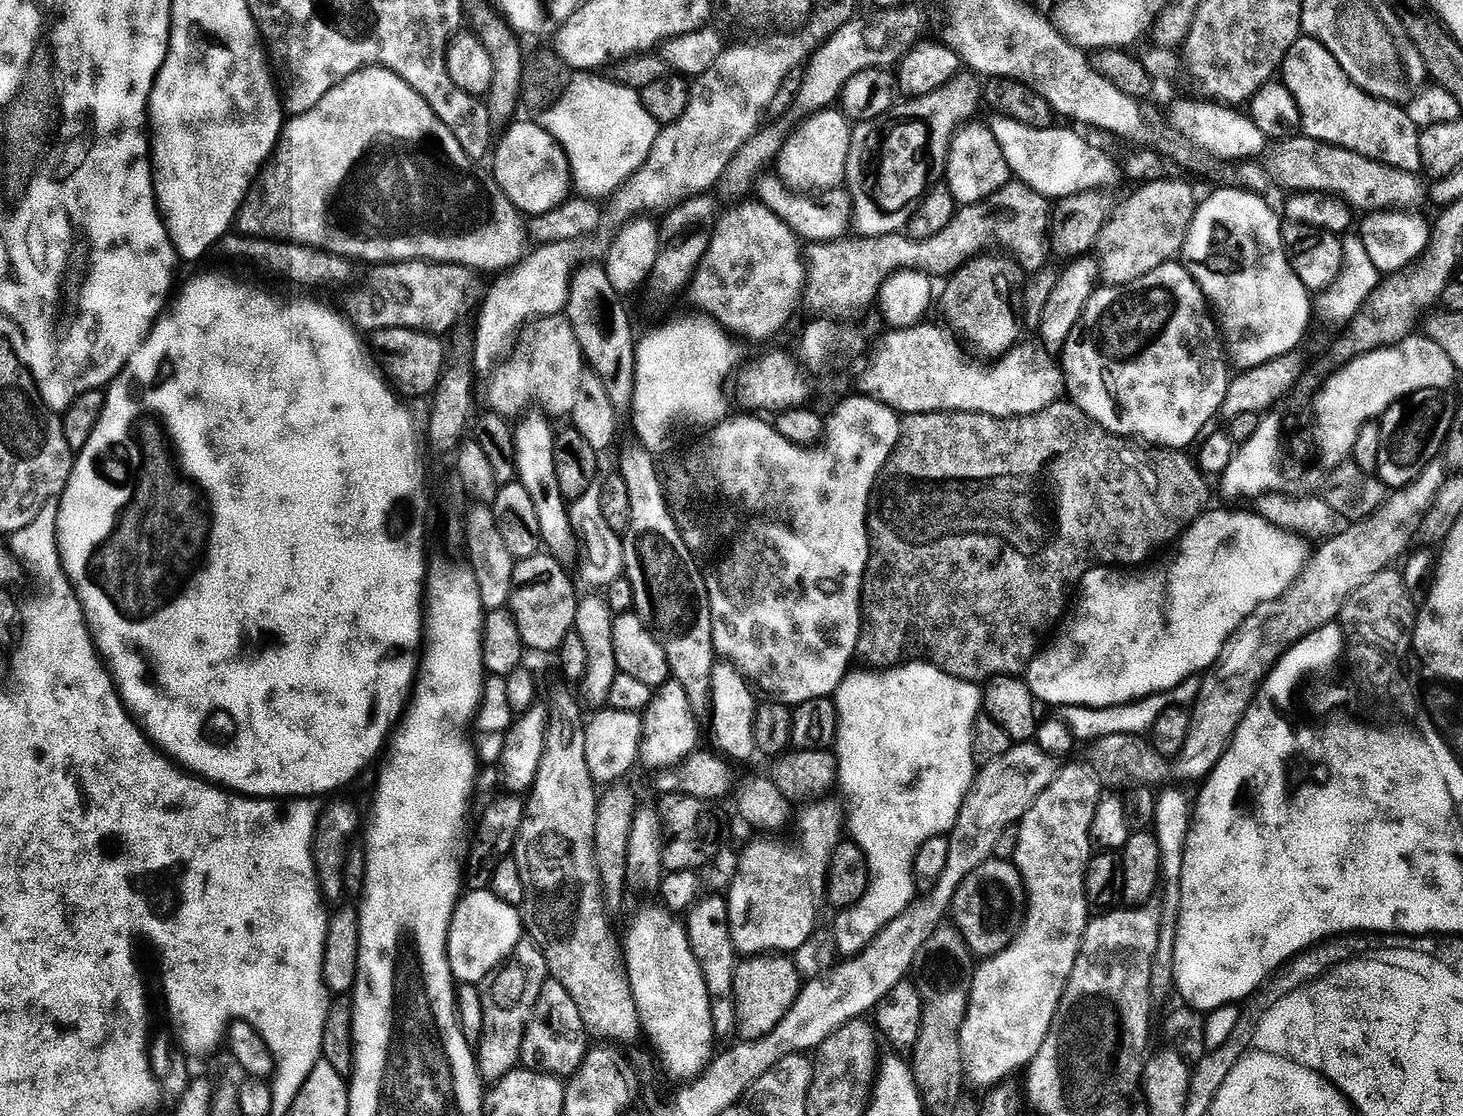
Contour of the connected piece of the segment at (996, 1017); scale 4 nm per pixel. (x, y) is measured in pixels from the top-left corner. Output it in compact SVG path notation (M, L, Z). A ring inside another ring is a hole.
M1072 764L1045 783L1030 810L1019 821L1014 863L1022 874L1024 888L1028 892L1028 914L1012 945L1002 954L987 957L977 967L972 978L968 1013L960 1031L964 1075L981 1090L988 1090L1013 1077L1018 1068L1027 1069L1038 1050L1042 1050L1047 1032L1054 1022L1055 1012L1066 990L1067 980L1078 958L1079 944L1090 919L1084 879L1088 861L1094 855L1092 823L1101 795L1102 785L1091 767Z

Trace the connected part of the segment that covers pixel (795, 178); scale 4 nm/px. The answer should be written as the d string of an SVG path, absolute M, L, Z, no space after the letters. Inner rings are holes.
M838 110L816 112L797 124L774 163L786 188L799 194L819 194L841 187L846 180L852 129L848 117Z

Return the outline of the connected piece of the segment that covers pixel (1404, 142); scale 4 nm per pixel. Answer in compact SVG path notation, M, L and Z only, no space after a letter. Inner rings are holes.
M1303 34L1297 38L1284 58L1282 83L1294 96L1294 102L1298 102L1303 135L1320 143L1333 144L1358 155L1364 155L1368 159L1377 160L1388 168L1415 174L1421 171L1420 151L1417 150L1420 141L1418 128L1412 124L1407 111L1400 110L1397 116L1372 116L1369 97L1343 72L1342 66L1335 61L1330 50L1322 42Z

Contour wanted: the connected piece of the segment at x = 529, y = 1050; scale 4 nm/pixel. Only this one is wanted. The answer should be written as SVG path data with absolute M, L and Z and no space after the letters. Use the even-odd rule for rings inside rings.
M548 979L538 994L538 1002L532 1011L528 1029L522 1042L520 1064L531 1072L544 1072L548 1076L571 1078L583 1066L590 1051L590 1035L582 1022L578 1006L570 998L561 982Z

